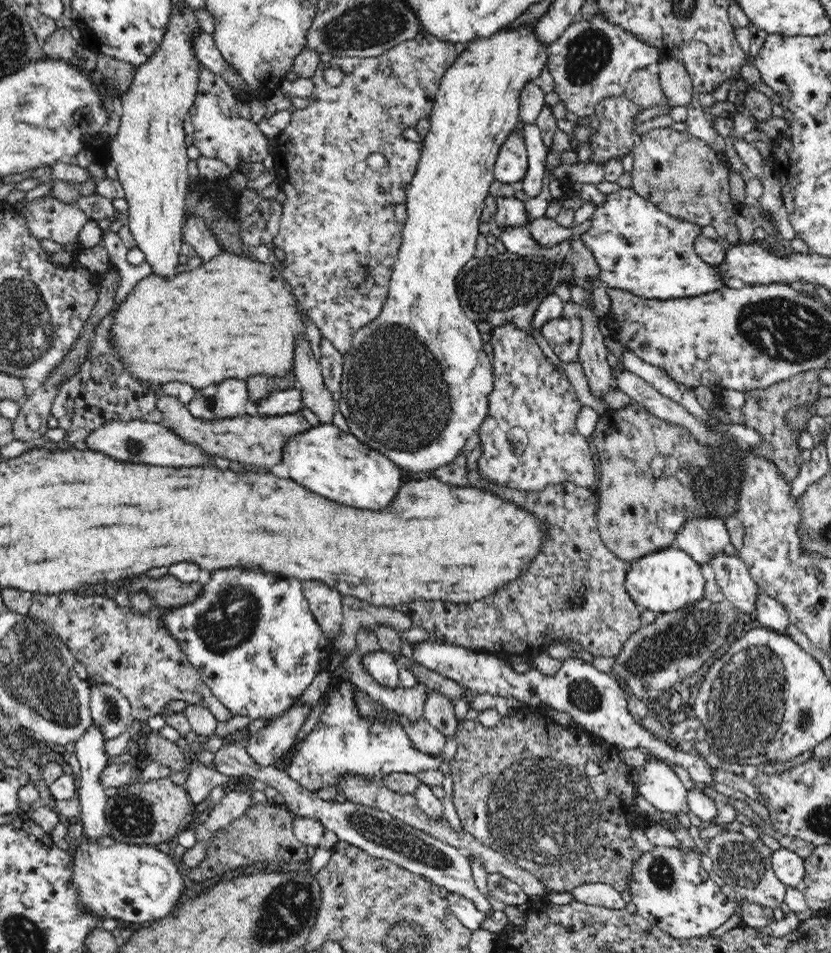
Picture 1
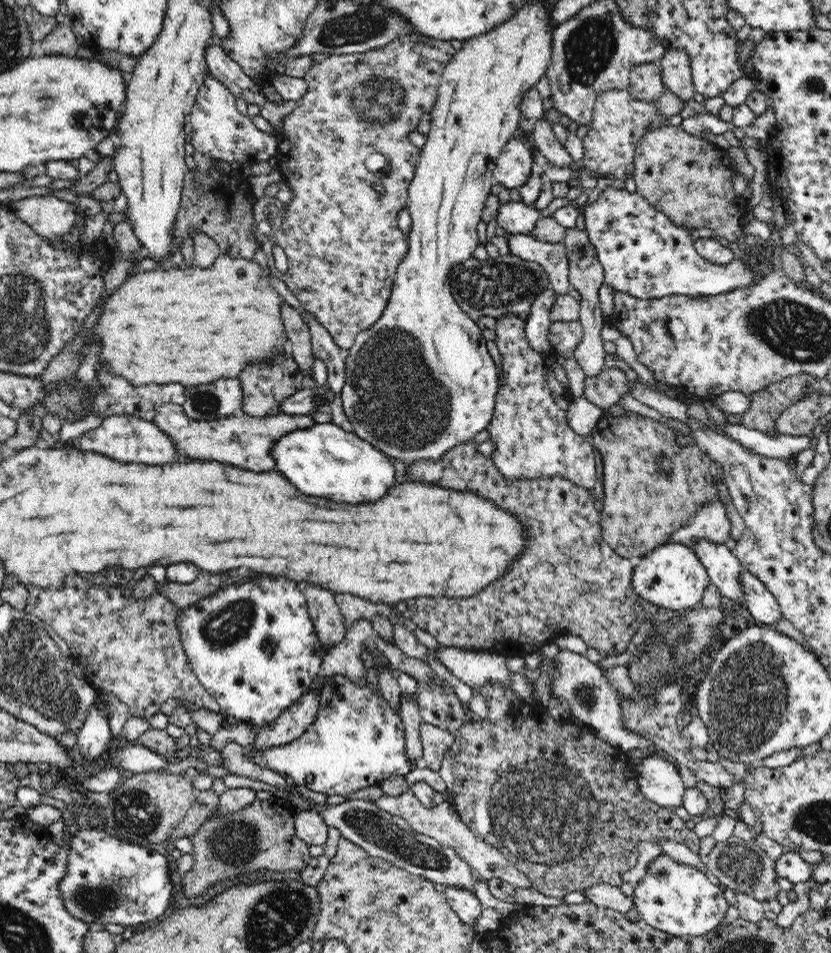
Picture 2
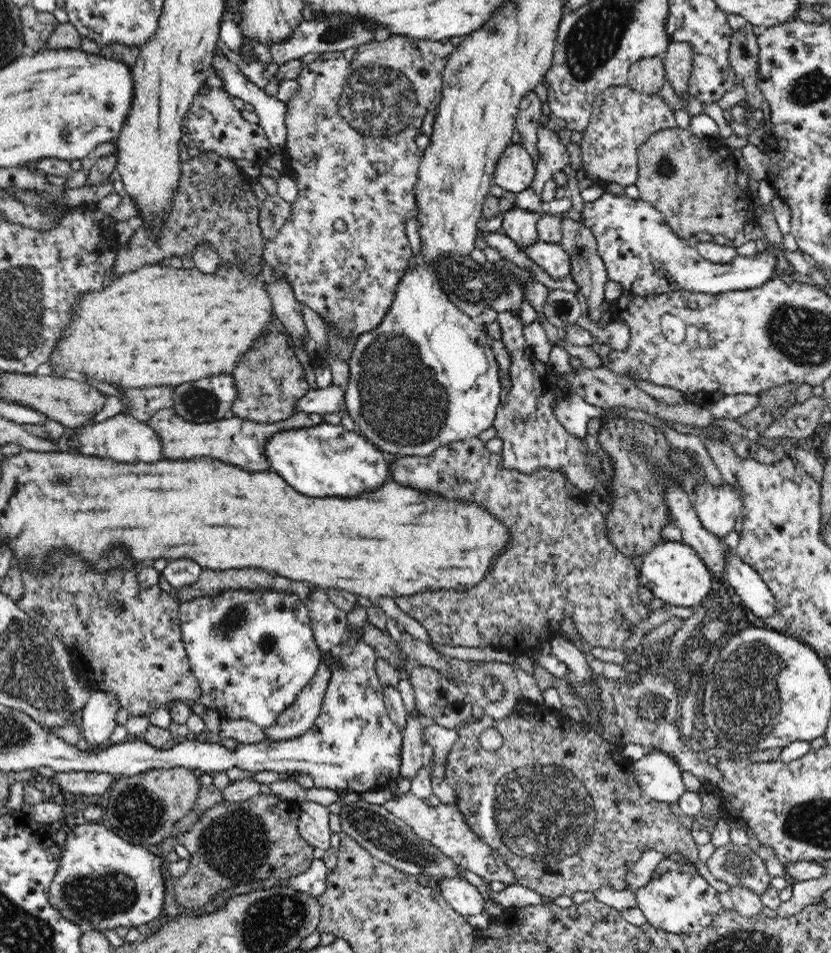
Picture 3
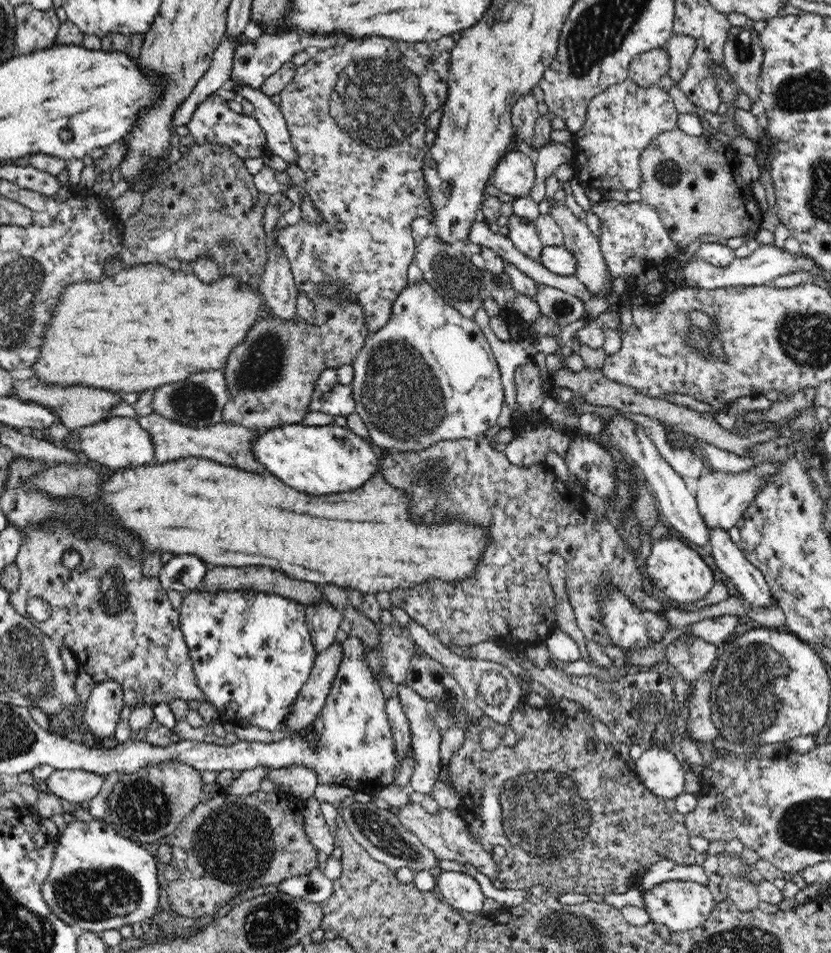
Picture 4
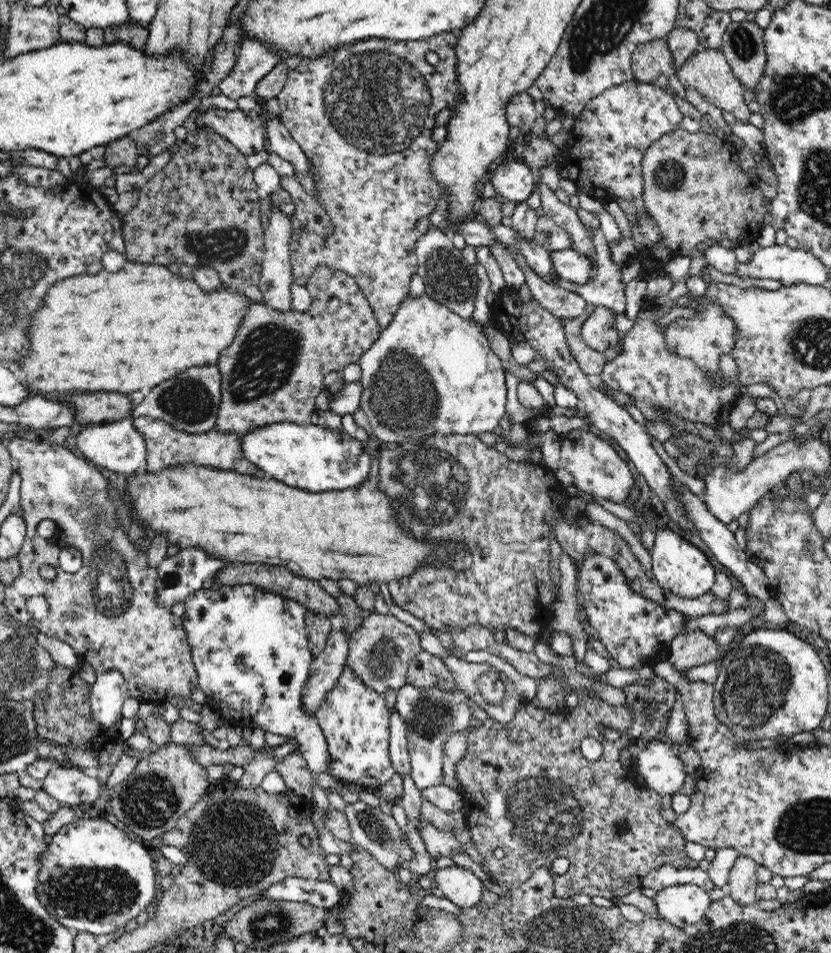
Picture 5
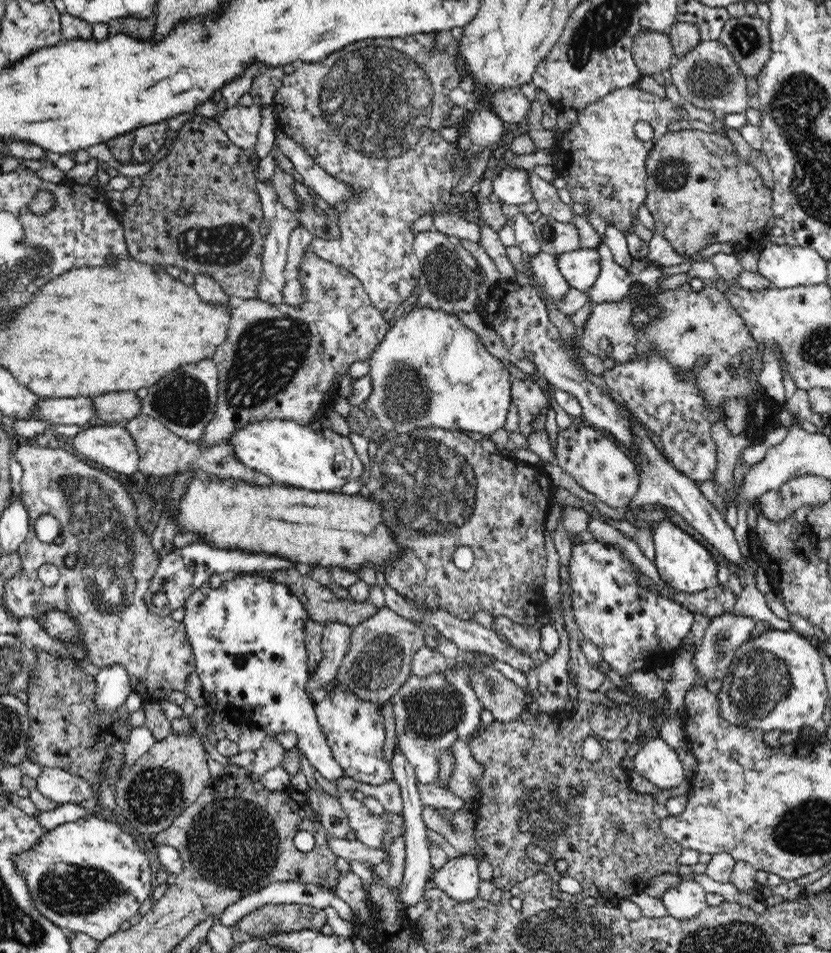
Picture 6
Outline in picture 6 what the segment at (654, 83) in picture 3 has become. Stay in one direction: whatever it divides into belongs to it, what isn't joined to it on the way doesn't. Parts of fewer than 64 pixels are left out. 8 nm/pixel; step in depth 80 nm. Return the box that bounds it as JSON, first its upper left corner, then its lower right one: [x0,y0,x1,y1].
[631,32,675,77]

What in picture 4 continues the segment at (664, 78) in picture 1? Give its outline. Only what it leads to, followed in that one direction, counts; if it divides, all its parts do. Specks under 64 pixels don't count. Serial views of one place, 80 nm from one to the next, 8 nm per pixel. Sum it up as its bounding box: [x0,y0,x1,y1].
[664,36,696,85]

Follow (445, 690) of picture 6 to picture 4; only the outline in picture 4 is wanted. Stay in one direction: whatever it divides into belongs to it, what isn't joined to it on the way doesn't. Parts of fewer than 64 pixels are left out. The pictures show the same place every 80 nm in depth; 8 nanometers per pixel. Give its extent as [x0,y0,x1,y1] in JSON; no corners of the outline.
[398,683,459,795]

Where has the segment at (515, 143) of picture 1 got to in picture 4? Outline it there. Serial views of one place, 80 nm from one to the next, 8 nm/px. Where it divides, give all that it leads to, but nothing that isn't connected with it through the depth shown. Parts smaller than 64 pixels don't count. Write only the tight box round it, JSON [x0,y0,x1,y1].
[492,147,534,198]

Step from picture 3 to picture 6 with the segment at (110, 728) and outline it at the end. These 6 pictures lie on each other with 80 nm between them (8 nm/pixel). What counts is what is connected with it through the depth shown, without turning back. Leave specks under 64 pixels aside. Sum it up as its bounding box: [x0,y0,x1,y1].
[94,666,132,713]

